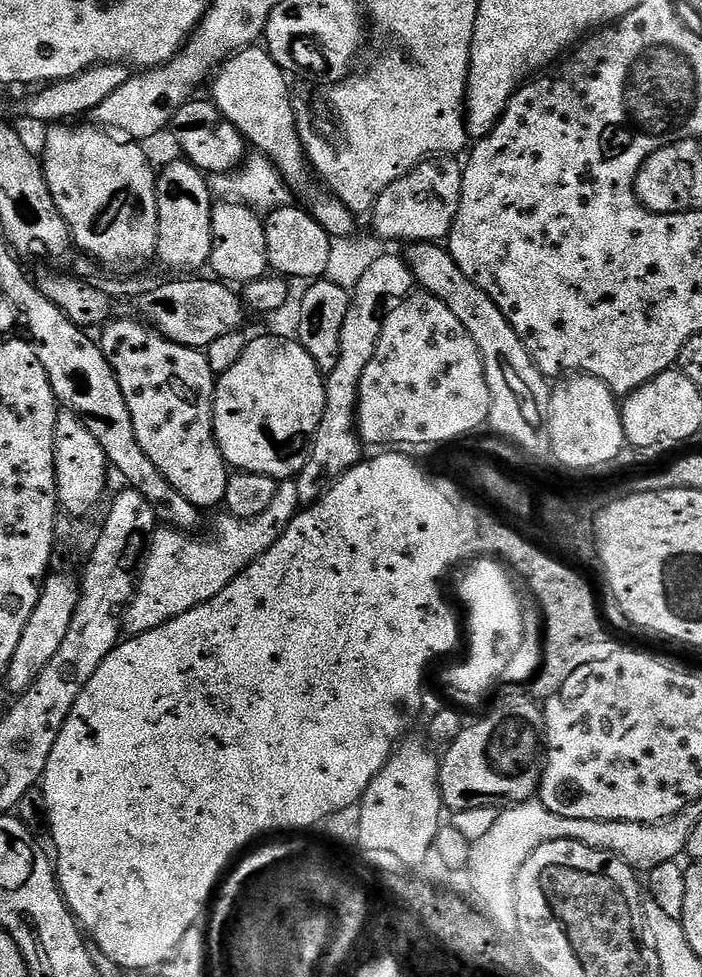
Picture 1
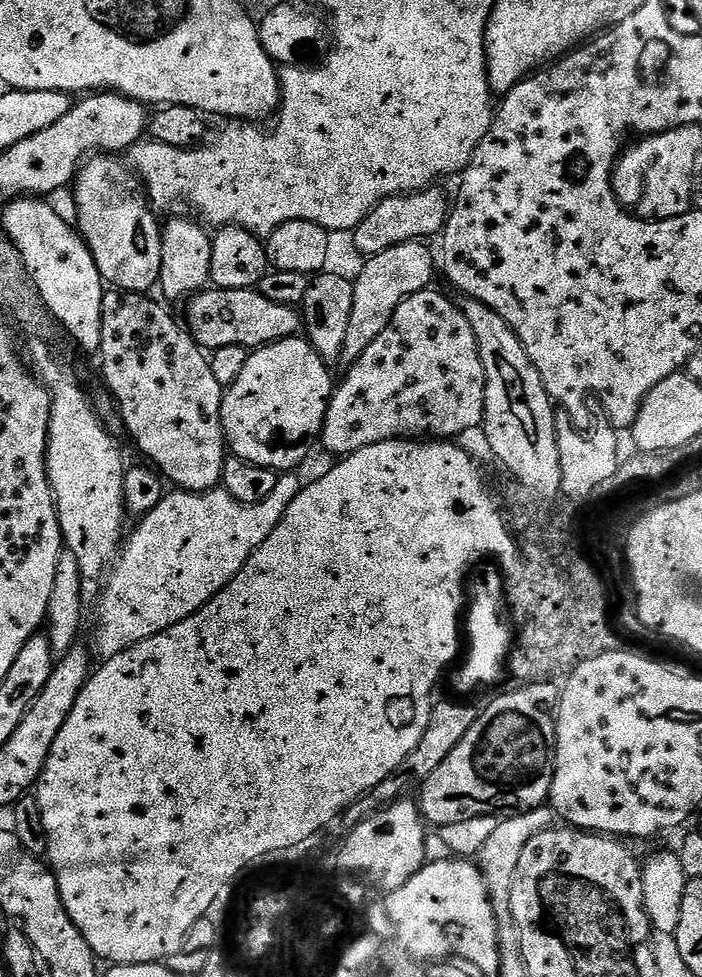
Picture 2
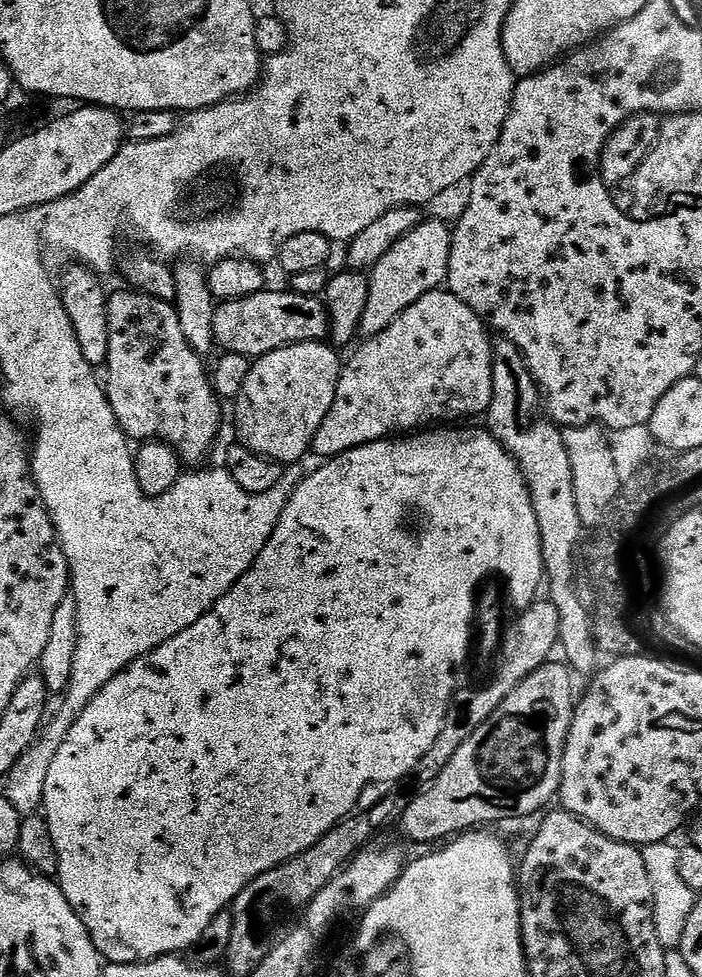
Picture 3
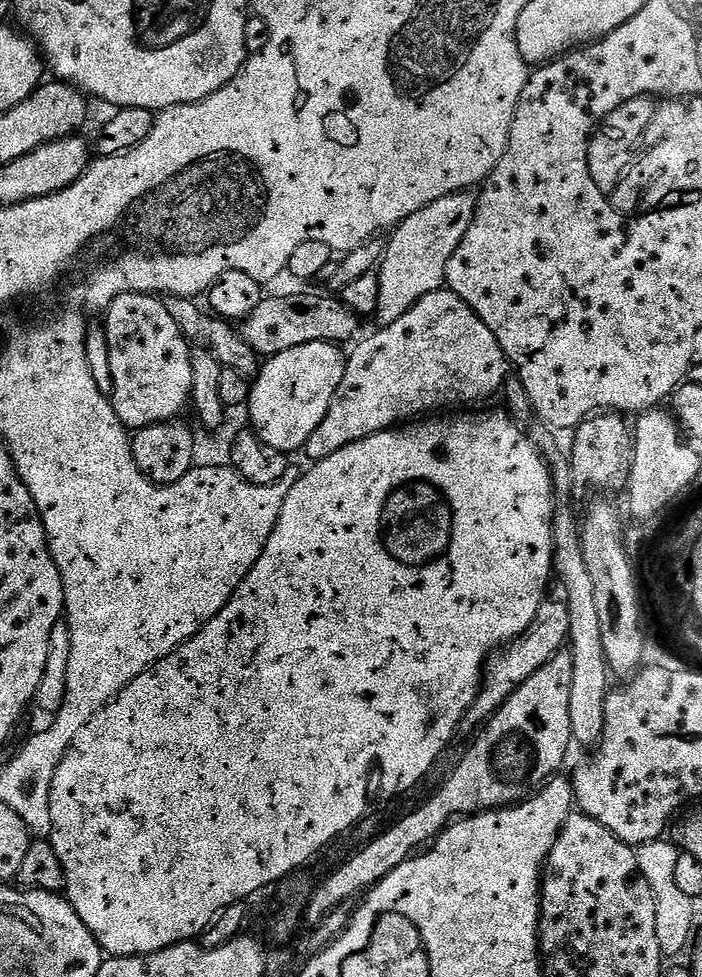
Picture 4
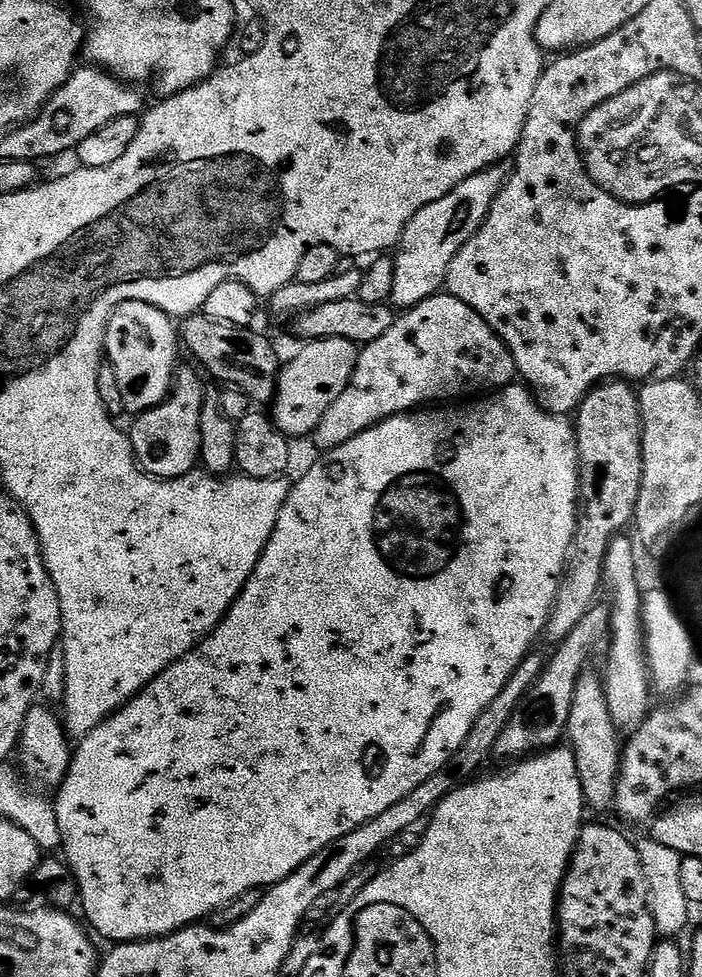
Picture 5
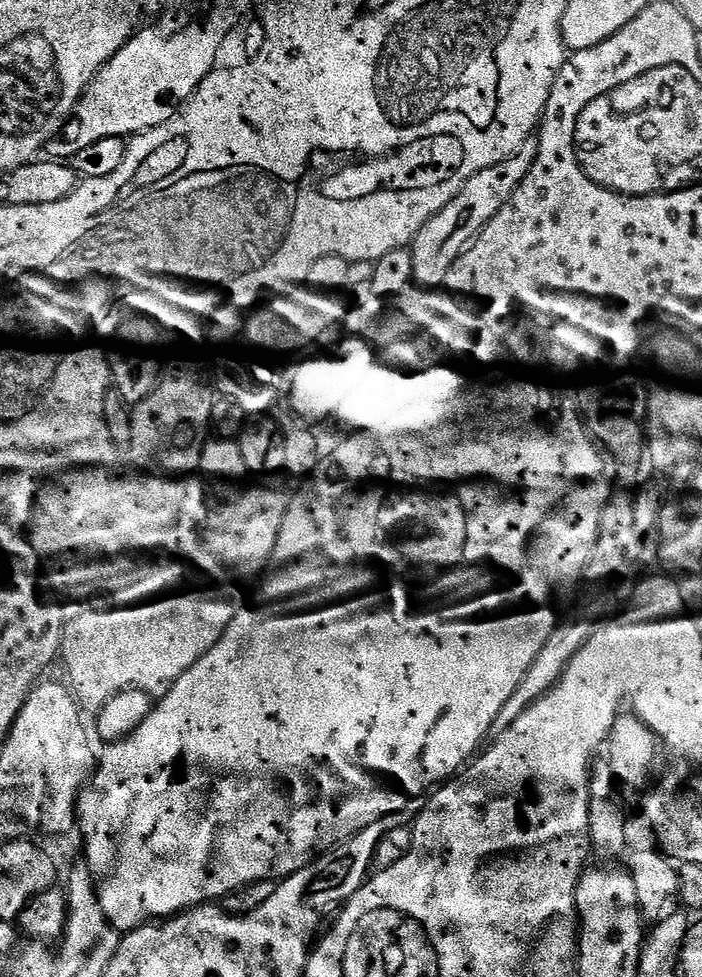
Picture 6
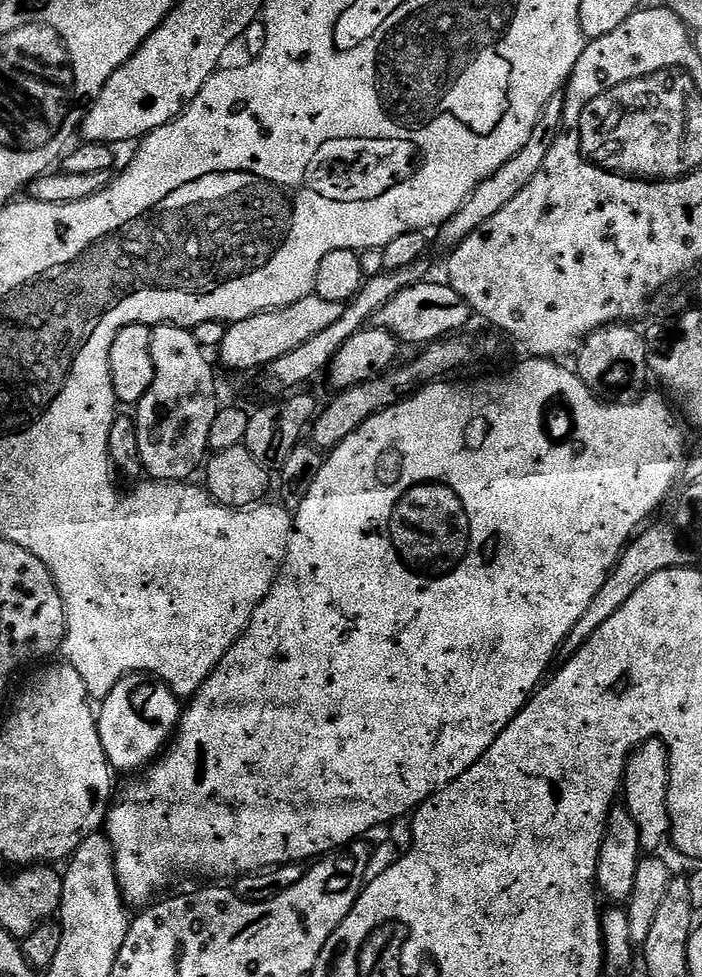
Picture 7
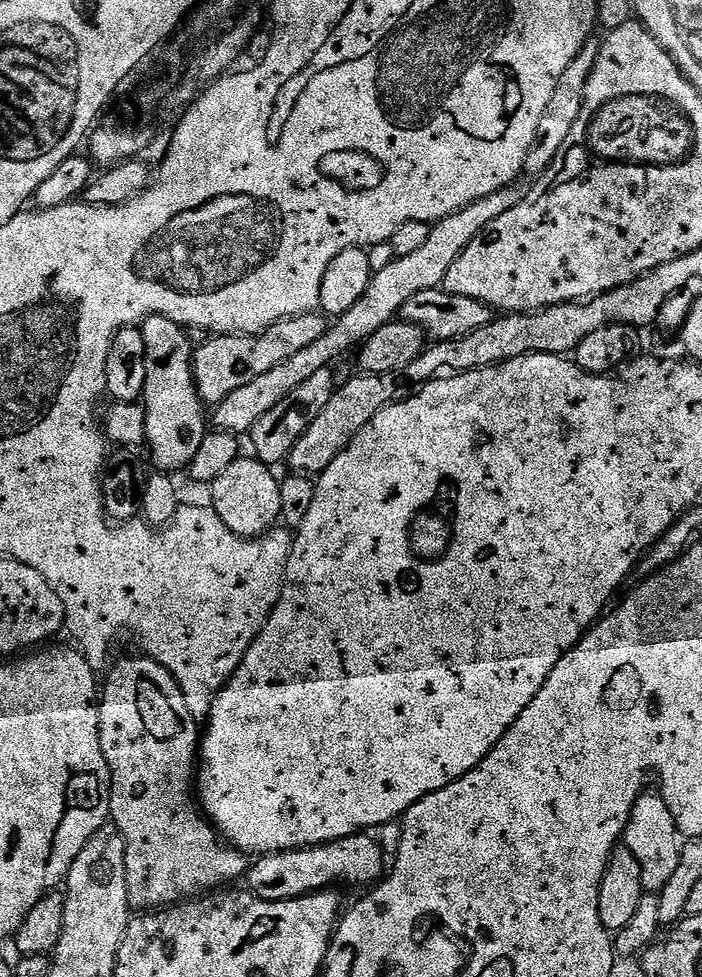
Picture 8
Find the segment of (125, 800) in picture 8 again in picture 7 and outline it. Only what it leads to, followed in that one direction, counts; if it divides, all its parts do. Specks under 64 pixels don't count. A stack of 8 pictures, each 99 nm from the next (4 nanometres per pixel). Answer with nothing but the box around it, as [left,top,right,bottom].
[98,674,181,774]

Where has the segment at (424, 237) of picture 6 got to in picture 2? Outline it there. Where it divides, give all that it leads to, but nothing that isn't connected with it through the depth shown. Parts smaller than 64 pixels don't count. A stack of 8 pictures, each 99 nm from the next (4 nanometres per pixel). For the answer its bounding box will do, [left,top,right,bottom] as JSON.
[342,240,438,365]

